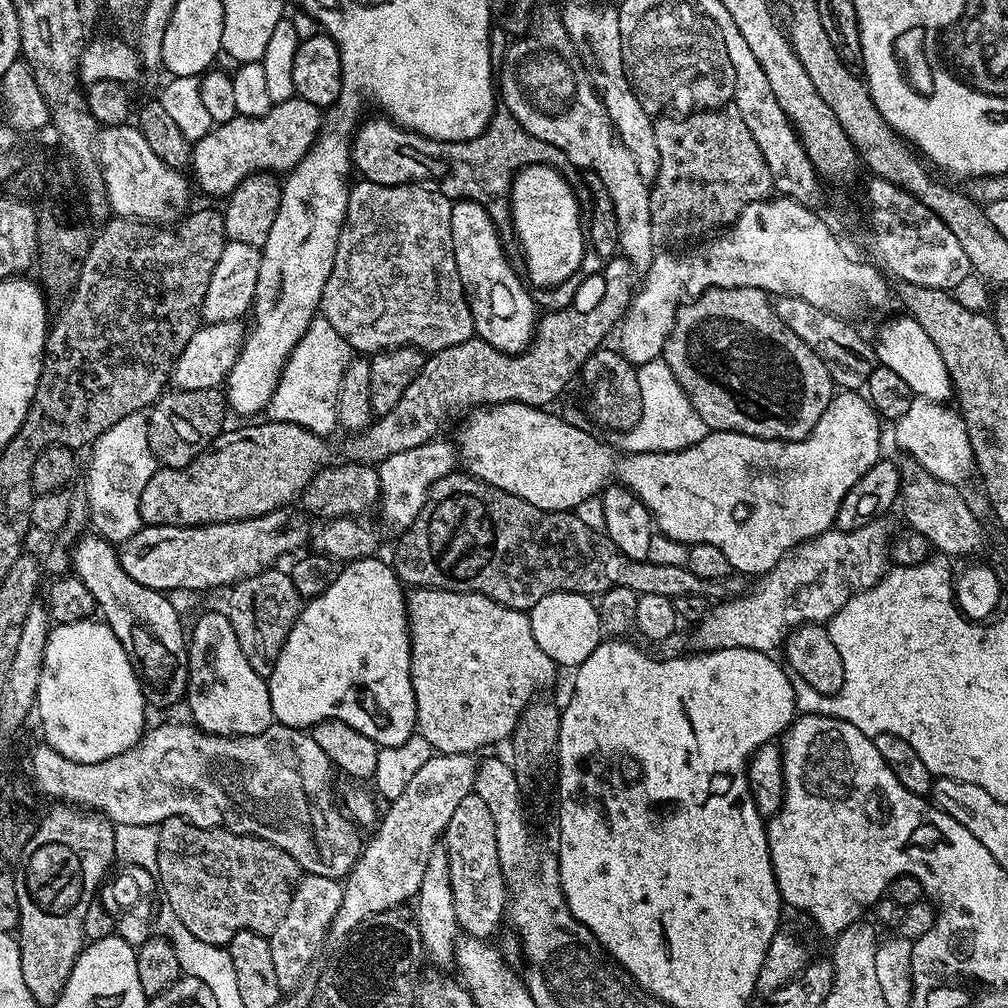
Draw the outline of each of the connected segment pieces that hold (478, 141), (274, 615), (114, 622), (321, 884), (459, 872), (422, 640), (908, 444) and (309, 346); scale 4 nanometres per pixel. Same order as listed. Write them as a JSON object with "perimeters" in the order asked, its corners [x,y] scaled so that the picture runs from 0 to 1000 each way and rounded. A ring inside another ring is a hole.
{"perimeters":[[[[496,109],[489,114],[480,132],[468,139],[442,141],[428,139],[406,131],[384,117],[362,118],[347,140],[347,159],[360,178],[372,183],[422,183],[432,185],[438,193],[451,200],[469,198],[478,203],[493,224],[505,221],[505,188],[509,174],[526,163],[543,163],[559,173],[569,165],[554,145],[531,139],[523,129]]],[[[274,566],[257,567],[255,571],[236,575],[224,587],[224,606],[228,613],[228,621],[232,621],[236,641],[240,641],[240,649],[244,649],[244,657],[248,657],[252,669],[263,673],[272,665],[276,649],[280,649],[280,641],[292,617],[298,612],[300,602],[296,585],[292,585],[289,570],[285,566]]],[[[98,530],[87,531],[80,531],[70,545],[70,566],[89,585],[102,618],[121,637],[129,661],[149,684],[150,693],[152,690],[159,698],[180,697],[187,685],[187,640],[185,623],[179,620],[180,608],[175,607],[164,588],[133,577],[121,565],[112,537]]],[[[299,868],[294,876],[292,887],[288,891],[288,899],[276,915],[276,919],[268,930],[268,946],[272,949],[272,966],[276,970],[279,982],[297,980],[306,959],[313,952],[321,932],[326,932],[331,915],[331,907],[335,907],[335,899],[339,899],[341,879],[337,873],[328,873],[322,869]]],[[[471,788],[458,792],[446,811],[444,820],[438,828],[438,840],[444,844],[446,859],[446,883],[450,887],[450,907],[456,916],[456,924],[460,929],[468,929],[471,933],[484,933],[496,921],[496,912],[502,909],[502,882],[498,859],[494,855],[494,831],[490,831],[490,812],[486,812],[486,803],[482,796]]],[[[410,582],[404,588],[403,598],[405,600],[405,632],[409,638],[407,641],[407,669],[413,693],[413,721],[416,730],[423,732],[423,736],[427,736],[430,747],[442,750],[459,746],[472,748],[475,742],[480,742],[483,738],[492,738],[495,734],[503,735],[512,725],[512,717],[515,716],[516,709],[519,708],[521,702],[528,697],[533,688],[539,688],[536,687],[539,683],[544,683],[551,677],[552,667],[554,668],[554,660],[546,653],[546,649],[542,649],[542,645],[538,645],[538,641],[534,641],[534,637],[530,637],[530,625],[526,625],[524,607],[506,601],[498,601],[494,597],[490,597],[490,593],[482,593],[473,587],[451,587],[441,583]]],[[[910,393],[903,399],[903,407],[887,419],[889,440],[924,472],[939,480],[955,481],[960,471],[965,471],[968,455],[962,442],[962,431],[958,431],[958,419],[951,408],[939,400],[923,398]]],[[[315,312],[282,361],[278,378],[264,406],[265,416],[288,419],[316,433],[328,434],[328,429],[335,425],[335,383],[339,383],[339,371],[343,371],[345,360],[350,356],[350,345],[321,313]]]]}

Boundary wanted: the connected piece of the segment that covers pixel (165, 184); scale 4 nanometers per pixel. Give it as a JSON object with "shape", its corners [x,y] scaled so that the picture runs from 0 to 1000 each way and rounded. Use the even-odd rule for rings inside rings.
{"shape":[[[130,122],[100,126],[93,136],[93,150],[99,165],[99,175],[103,179],[107,205],[116,215],[169,222],[188,207],[186,176],[180,170],[165,165],[146,144],[138,127]]]}

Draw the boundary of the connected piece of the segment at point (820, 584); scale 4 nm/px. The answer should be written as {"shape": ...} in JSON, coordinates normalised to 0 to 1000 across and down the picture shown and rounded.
{"shape":[[[876,511],[871,513],[870,516],[865,516],[859,522],[855,522],[846,528],[835,528],[832,526],[822,526],[816,528],[814,532],[810,532],[806,536],[794,540],[791,544],[786,545],[781,552],[777,552],[771,560],[766,563],[763,567],[758,568],[749,576],[750,579],[745,580],[744,585],[739,586],[738,590],[730,591],[727,595],[715,595],[707,598],[702,604],[702,608],[698,611],[697,615],[689,620],[690,623],[690,639],[694,647],[711,647],[717,643],[743,643],[749,647],[760,647],[763,649],[769,648],[777,640],[778,632],[786,626],[787,623],[793,623],[796,619],[815,619],[820,620],[822,615],[827,613],[827,609],[831,609],[831,605],[835,605],[835,601],[839,601],[839,597],[843,597],[843,593],[852,587],[858,587],[860,583],[865,583],[877,571],[877,568],[882,566],[883,563],[883,536],[881,540],[881,531],[885,528],[885,520],[881,517],[882,513]]]}

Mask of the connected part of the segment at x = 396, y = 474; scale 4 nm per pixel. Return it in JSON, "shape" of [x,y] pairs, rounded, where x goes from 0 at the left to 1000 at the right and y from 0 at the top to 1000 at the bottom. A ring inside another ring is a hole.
{"shape":[[[440,435],[427,437],[419,442],[411,442],[411,446],[399,446],[399,450],[387,450],[387,454],[383,454],[375,461],[377,469],[375,509],[377,508],[378,514],[387,523],[394,526],[407,523],[411,514],[415,514],[431,478],[453,467],[453,445],[445,438],[444,440]]]}

